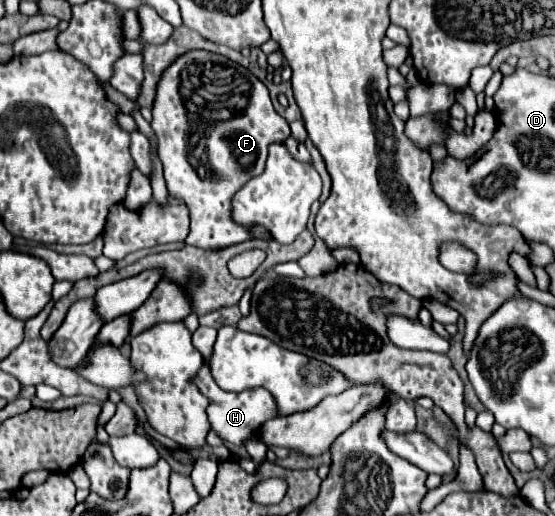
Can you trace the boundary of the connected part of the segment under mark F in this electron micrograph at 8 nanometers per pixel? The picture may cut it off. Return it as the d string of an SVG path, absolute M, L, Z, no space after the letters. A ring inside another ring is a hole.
M191 50L189 54L183 54L163 74L157 88L151 126L157 134L157 154L163 164L167 190L173 198L181 198L189 210L191 226L189 226L185 244L219 250L219 248L239 244L245 240L255 240L255 238L273 240L273 236L264 227L260 225L244 227L235 223L231 217L231 201L235 192L239 192L251 178L259 176L265 170L269 146L275 142L285 142L291 132L287 120L279 116L277 110L273 108L269 92L265 84L259 82L259 78L255 78L249 70L245 70L239 64L233 66L225 56L209 54L205 50ZM197 126L205 128L203 132L205 148L201 152L189 152L187 142L189 142L189 136L197 130Z

